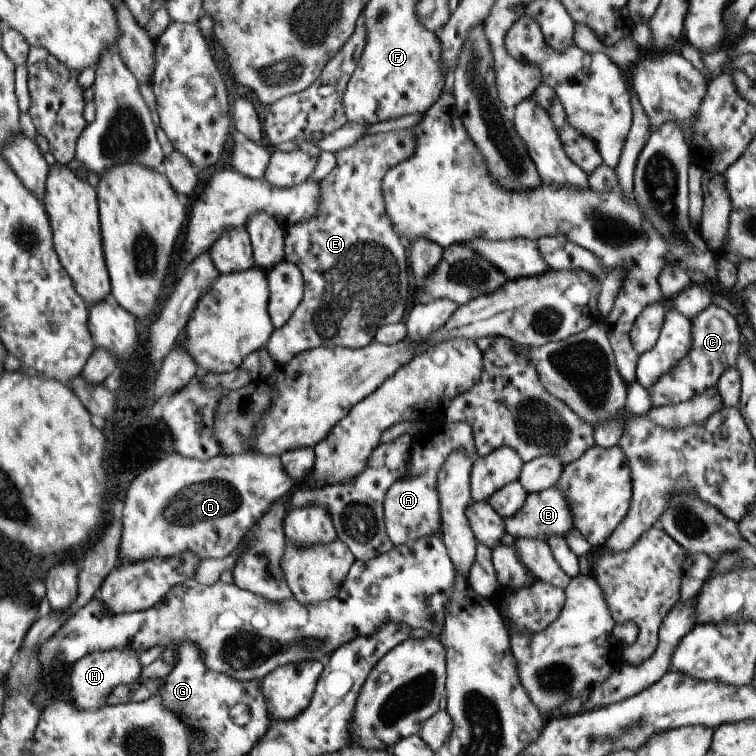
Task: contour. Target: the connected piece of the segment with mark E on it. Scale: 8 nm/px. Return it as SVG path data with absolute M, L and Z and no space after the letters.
M395 129L384 133L369 134L359 138L353 146L335 152L335 154L333 154L333 156L335 156L335 166L333 166L333 170L331 170L325 178L321 178L321 180L317 181L317 186L319 186L319 206L317 206L317 212L315 212L309 220L297 222L297 224L289 226L285 231L284 246L286 248L286 254L284 258L297 266L303 277L304 288L302 294L303 298L299 301L297 308L295 308L291 316L287 319L287 322L285 322L281 328L273 329L273 332L271 332L267 340L266 348L268 354L276 365L287 364L293 356L318 346L343 346L350 349L363 348L374 340L373 336L377 328L389 323L397 323L404 317L405 306L407 306L407 302L409 302L409 287L411 285L408 282L409 267L407 266L407 260L405 260L405 244L394 232L391 222L389 222L389 218L387 218L387 214L385 214L385 206L383 206L381 194L381 181L383 180L383 176L385 176L386 170L395 166L398 162L413 156L413 148L415 148L414 134L415 133L411 132L409 129Z

